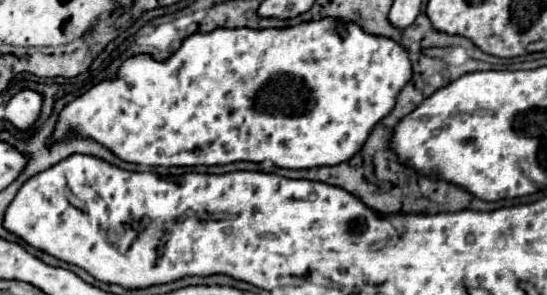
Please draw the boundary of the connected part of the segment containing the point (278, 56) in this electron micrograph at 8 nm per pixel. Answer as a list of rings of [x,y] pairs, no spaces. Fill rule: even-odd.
[[[324,17],[318,21],[300,23],[300,25],[286,27],[286,29],[260,29],[260,31],[248,29],[248,27],[242,27],[242,29],[218,27],[210,33],[194,33],[194,35],[186,37],[182,41],[182,45],[164,61],[156,61],[152,55],[146,55],[146,53],[128,57],[120,65],[114,79],[100,81],[98,85],[94,85],[92,89],[88,89],[84,95],[76,97],[74,101],[70,101],[60,111],[54,133],[48,139],[48,145],[66,139],[66,135],[88,137],[88,139],[94,139],[96,143],[104,145],[106,149],[110,149],[122,161],[150,165],[150,167],[156,167],[156,165],[164,165],[164,167],[170,167],[170,165],[226,165],[232,161],[260,163],[266,159],[270,159],[274,165],[284,167],[284,169],[312,169],[312,167],[322,167],[322,165],[340,165],[340,163],[352,159],[362,149],[368,135],[376,127],[376,123],[380,119],[384,119],[394,109],[398,93],[402,91],[402,87],[410,79],[412,79],[412,65],[410,65],[406,49],[390,37],[366,33],[354,21],[346,23],[342,19]]]

